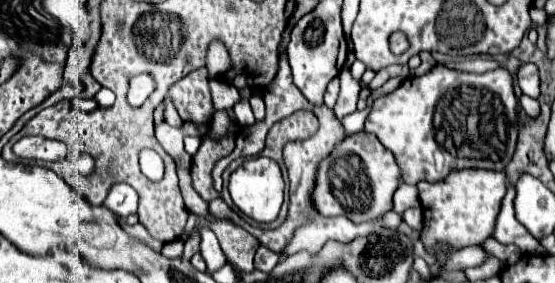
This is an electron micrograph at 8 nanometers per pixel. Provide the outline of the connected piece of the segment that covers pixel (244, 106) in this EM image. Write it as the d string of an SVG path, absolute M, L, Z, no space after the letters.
M242 99L240 103L236 103L236 105L234 105L234 115L236 115L236 119L240 121L240 125L242 125L242 127L246 127L246 125L254 125L254 123L256 123L256 119L254 119L254 115L252 115L252 109L250 109L248 99Z

